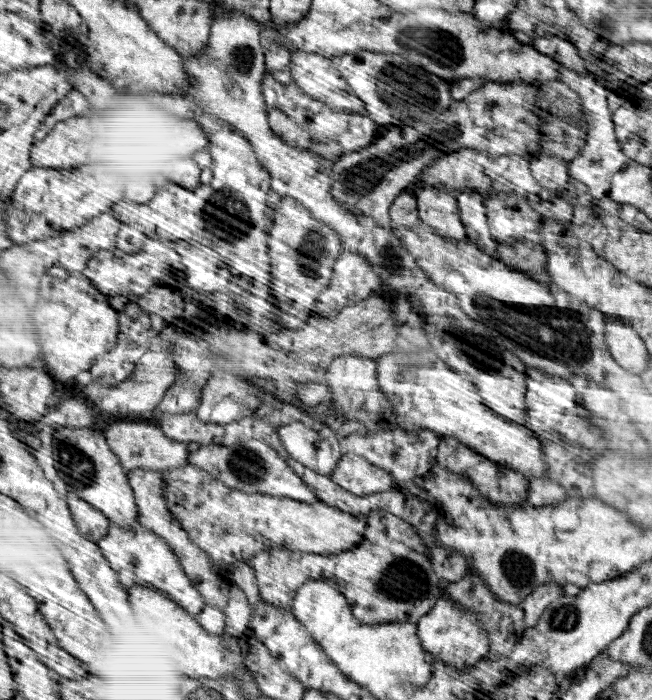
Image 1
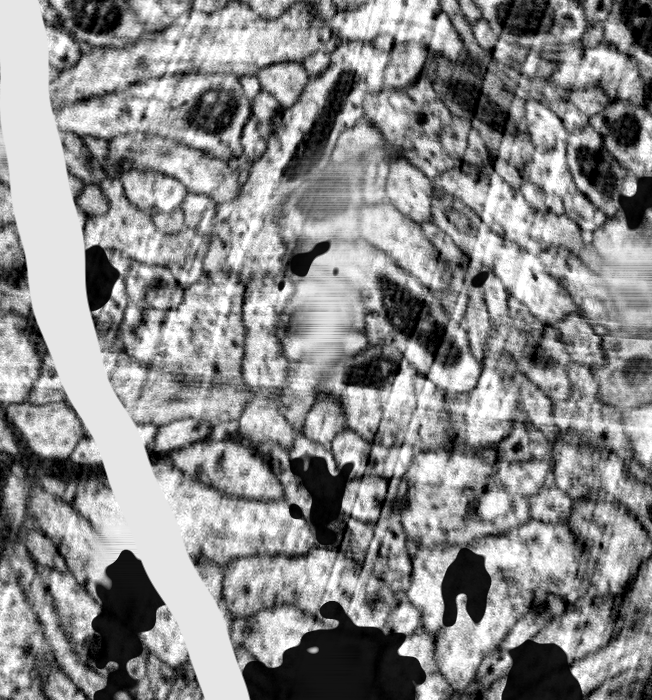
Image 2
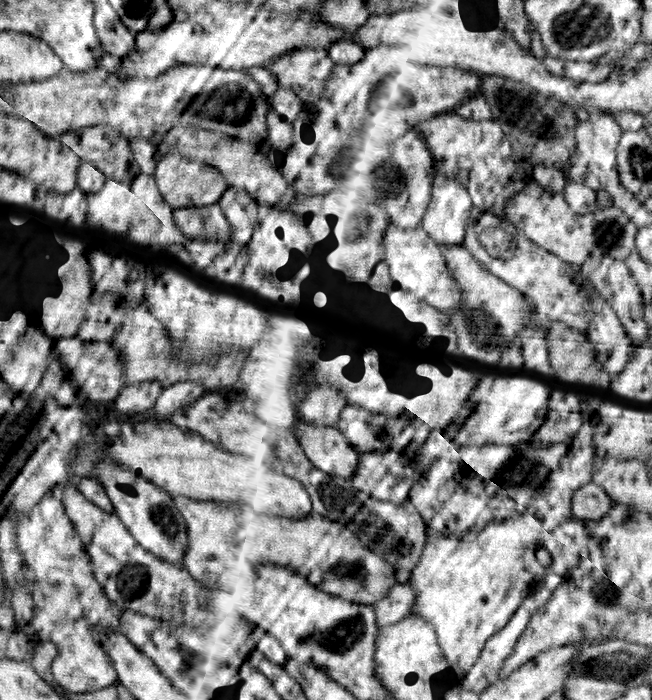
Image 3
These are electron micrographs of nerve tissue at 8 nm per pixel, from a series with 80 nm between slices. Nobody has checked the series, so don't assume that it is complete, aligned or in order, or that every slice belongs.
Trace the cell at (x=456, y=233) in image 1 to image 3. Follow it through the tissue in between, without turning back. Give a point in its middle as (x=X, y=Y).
(x=444, y=220)

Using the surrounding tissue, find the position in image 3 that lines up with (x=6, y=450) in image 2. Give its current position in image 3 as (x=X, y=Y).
(x=53, y=392)

